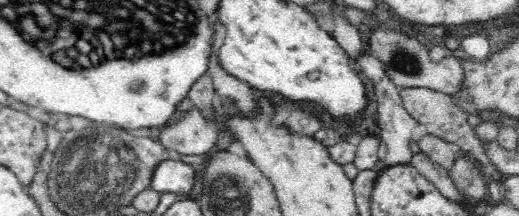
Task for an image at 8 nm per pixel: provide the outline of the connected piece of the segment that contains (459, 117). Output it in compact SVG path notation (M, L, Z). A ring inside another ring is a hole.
M399 86L398 90L403 107L418 123L422 123L426 126L428 133L437 135L441 137L441 139L450 142L452 145L458 144L461 150L468 151L475 157L475 159L477 159L477 161L480 161L483 166L494 166L494 177L500 175L499 169L494 165L494 163L492 163L491 158L486 154L487 150L485 144L474 132L474 126L469 124L468 116L461 111L457 111L457 108L453 107L453 104L449 103L447 95L429 87Z

